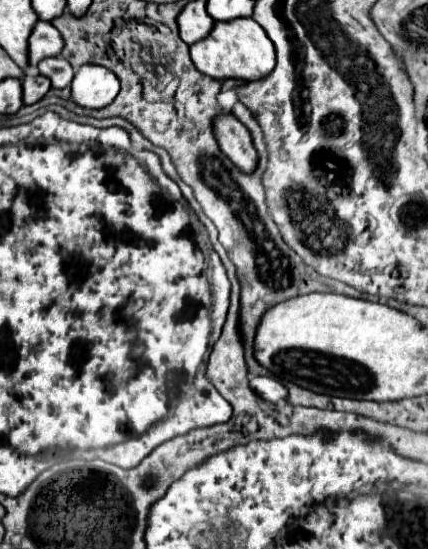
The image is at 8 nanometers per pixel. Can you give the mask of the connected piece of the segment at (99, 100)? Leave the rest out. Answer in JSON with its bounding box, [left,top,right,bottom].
[72,64,120,110]

